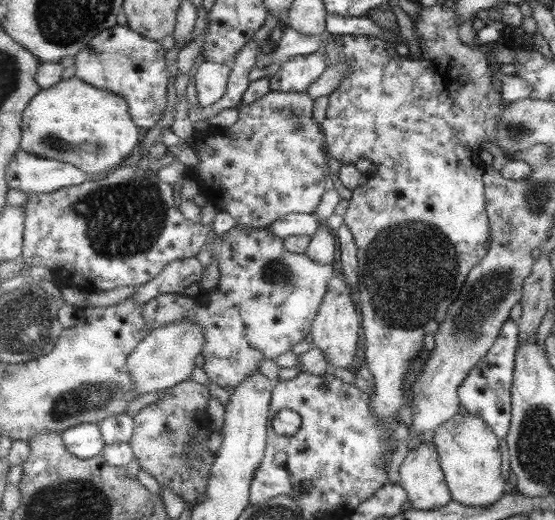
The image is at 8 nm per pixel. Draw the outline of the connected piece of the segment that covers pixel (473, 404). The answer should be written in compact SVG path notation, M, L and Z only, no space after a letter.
M509 318L501 330L500 338L494 343L488 355L471 370L469 377L461 384L460 399L462 406L471 415L481 416L499 436L509 435L511 429L511 387L513 387L513 371L515 371L515 355L522 343L520 327L517 320Z

